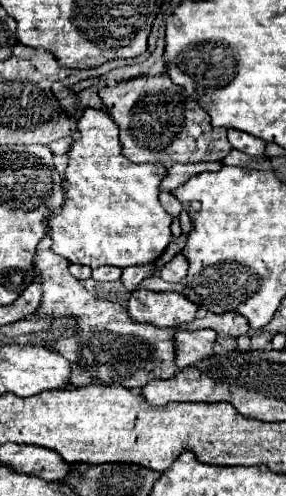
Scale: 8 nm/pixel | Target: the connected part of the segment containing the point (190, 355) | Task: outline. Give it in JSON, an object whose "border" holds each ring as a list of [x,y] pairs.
{"border":[[[176,330],[176,366],[192,366],[208,356],[212,356],[212,346],[216,342],[214,330]]]}

